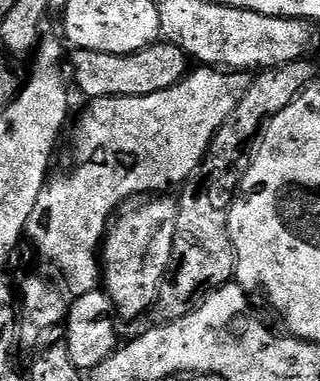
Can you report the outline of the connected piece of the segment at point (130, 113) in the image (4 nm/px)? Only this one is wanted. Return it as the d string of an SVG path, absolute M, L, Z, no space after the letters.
M197 67L194 73L192 70L182 81L175 83L175 87L155 91L155 95L95 97L86 104L89 106L82 111L77 130L73 133L73 157L77 160L77 166L62 177L53 175L46 180L24 231L24 236L28 240L30 237L34 247L47 260L53 261L54 267L61 272L65 280L64 288L70 298L98 292L103 281L100 252L106 232L115 214L122 208L120 205L132 197L164 194L172 185L184 186L197 172L214 135L219 127L223 127L223 123L227 123L227 115L235 111L239 99L243 99L252 82L253 77L245 71Z

